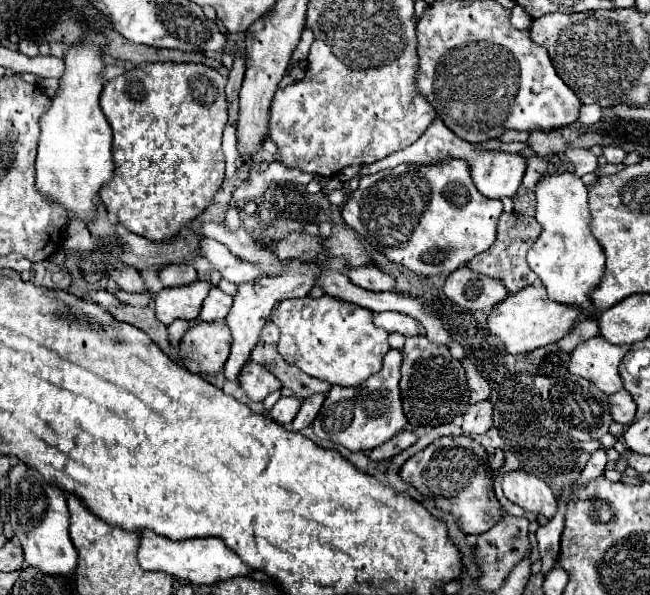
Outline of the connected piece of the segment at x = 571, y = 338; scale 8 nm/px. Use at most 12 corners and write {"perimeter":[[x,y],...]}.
{"perimeter":[[584,318],[556,344],[564,352],[598,336],[598,322]]}

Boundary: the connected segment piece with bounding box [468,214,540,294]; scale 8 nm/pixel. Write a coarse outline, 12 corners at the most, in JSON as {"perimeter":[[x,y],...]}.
{"perimeter":[[502,214],[498,238],[468,266],[502,278],[508,292],[536,282],[526,252],[540,236],[534,218]]}

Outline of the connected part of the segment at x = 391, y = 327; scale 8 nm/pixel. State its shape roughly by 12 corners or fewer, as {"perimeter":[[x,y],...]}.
{"perimeter":[[378,312],[374,324],[388,332],[414,336],[416,320],[400,312]]}

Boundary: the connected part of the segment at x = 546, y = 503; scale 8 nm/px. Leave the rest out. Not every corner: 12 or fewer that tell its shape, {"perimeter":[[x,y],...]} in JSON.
{"perimeter":[[532,472],[502,476],[504,496],[532,514],[556,512],[550,486]]}

